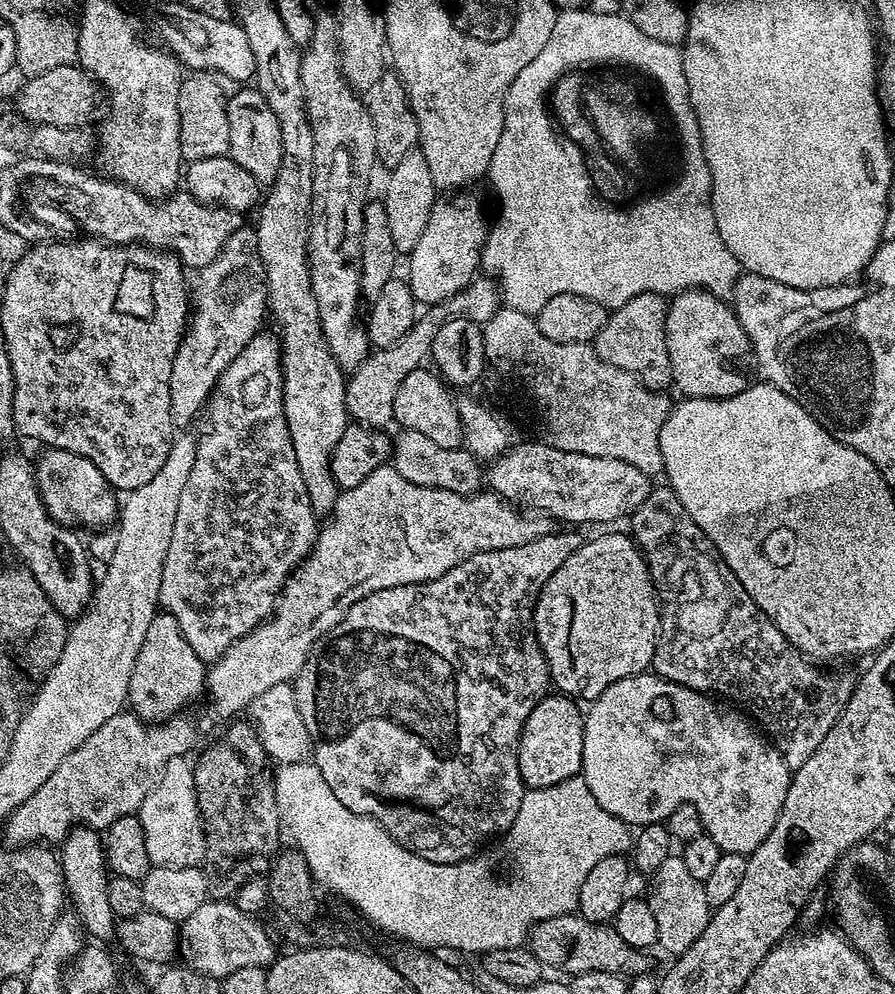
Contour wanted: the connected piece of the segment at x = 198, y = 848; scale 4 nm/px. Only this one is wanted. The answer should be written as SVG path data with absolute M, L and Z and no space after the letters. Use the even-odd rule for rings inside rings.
M185 757L170 758L160 781L146 794L139 813L146 833L146 851L157 868L194 868L204 863L204 823L200 821L192 764Z

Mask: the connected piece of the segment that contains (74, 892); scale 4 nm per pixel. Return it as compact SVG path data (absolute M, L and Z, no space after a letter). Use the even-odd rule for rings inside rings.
M83 826L73 828L59 845L58 859L60 862L60 872L64 875L64 887L66 889L67 899L70 901L71 906L73 904L73 906L76 907L74 912L82 925L83 931L87 933L87 935L89 932L92 938L95 938L97 941L111 941L116 930L117 921L114 919L112 911L110 910L110 902L106 899L106 886L108 885L110 873L104 859L104 841L101 833L97 831L97 829Z

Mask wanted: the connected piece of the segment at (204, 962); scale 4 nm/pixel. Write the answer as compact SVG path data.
M210 898L179 925L179 951L188 952L187 963L190 967L207 976L223 978L242 966L267 969L276 959L278 949L271 934L256 920L259 919L253 913L238 910L238 906L231 899Z

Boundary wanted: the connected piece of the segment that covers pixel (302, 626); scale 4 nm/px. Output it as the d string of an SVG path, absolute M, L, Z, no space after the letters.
M391 466L374 470L374 474L358 482L358 486L343 489L325 520L328 521L319 525L316 544L308 551L308 557L293 570L280 589L272 615L250 634L231 644L217 660L211 661L206 672L206 700L212 703L212 712L218 719L228 720L239 712L241 715L248 704L258 694L270 690L270 686L295 681L316 643L331 628L338 626L338 622L342 622L350 606L370 593L386 590L390 586L421 584L442 578L446 570L454 570L458 562L466 562L466 558L474 554L526 546L526 542L534 542L534 538L542 538L558 528L557 521L551 515L517 510L491 490L463 496L450 490L418 486L414 482L406 482L406 478L402 478L402 474Z

